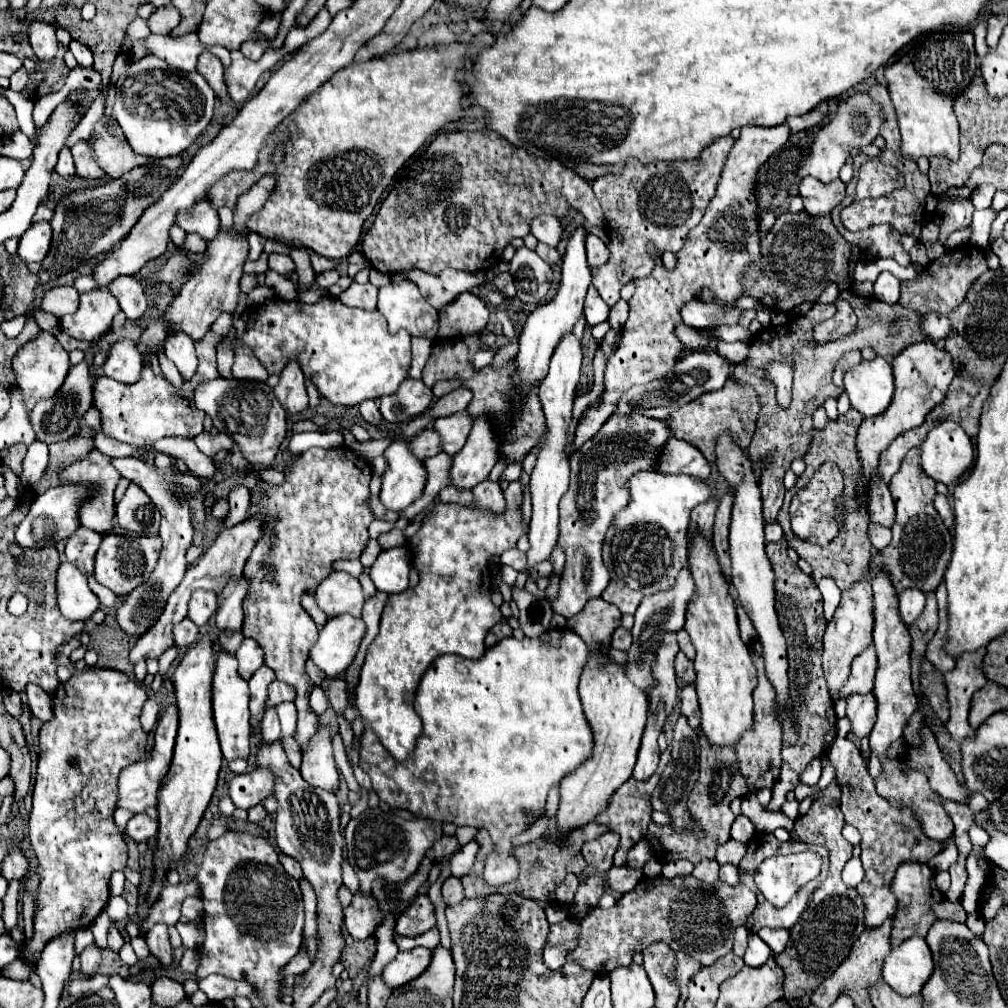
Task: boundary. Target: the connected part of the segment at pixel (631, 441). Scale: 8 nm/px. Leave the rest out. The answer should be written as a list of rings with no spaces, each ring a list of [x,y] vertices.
[[[611,415],[601,431],[571,455],[571,483],[559,503],[559,543],[567,555],[567,563],[559,595],[551,603],[553,611],[565,619],[577,615],[589,599],[599,597],[607,587],[609,571],[601,561],[605,531],[617,511],[629,501],[627,479],[637,471],[653,471],[667,437],[669,431],[659,419],[643,415]]]

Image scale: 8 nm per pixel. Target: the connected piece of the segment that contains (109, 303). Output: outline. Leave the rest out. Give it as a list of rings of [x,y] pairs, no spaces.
[[[95,289],[79,295],[79,309],[61,317],[61,329],[83,341],[95,341],[109,331],[113,317],[119,313],[117,299],[109,289]]]

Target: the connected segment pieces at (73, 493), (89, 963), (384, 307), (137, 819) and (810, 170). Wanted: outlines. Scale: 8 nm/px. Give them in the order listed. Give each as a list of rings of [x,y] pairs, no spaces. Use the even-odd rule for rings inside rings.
[[[71,483],[47,489],[45,493],[37,495],[35,501],[31,503],[29,515],[17,527],[17,533],[15,533],[17,543],[23,549],[43,549],[47,545],[55,545],[59,541],[69,539],[69,535],[73,535],[73,531],[77,531],[79,527],[77,511],[85,499],[89,499],[89,487],[77,487]]]
[[[91,943],[89,947],[85,947],[85,951],[79,955],[79,959],[81,959],[81,971],[83,971],[83,975],[91,977],[91,975],[95,975],[97,969],[99,969],[101,949],[99,949],[95,943]]]
[[[413,281],[389,283],[381,287],[377,309],[387,319],[391,333],[405,329],[411,337],[437,337],[439,313],[425,303]]]
[[[139,813],[139,815],[135,815],[135,817],[127,823],[125,833],[127,833],[135,843],[147,841],[149,837],[155,837],[155,835],[157,835],[157,821],[151,819],[151,817],[145,815],[145,813]]]
[[[855,93],[847,99],[841,101],[837,117],[827,123],[825,127],[821,127],[809,147],[809,155],[803,159],[803,165],[795,171],[795,179],[789,187],[797,185],[803,175],[813,175],[815,179],[829,183],[833,179],[839,177],[839,169],[845,165],[849,153],[853,147],[865,147],[871,145],[873,139],[879,135],[879,127],[883,123],[883,115],[881,115],[881,105],[873,103],[873,99],[869,99],[869,93]]]

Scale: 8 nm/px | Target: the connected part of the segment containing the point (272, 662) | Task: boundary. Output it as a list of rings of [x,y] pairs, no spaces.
[[[313,447],[299,457],[285,469],[287,483],[271,485],[261,481],[250,489],[251,500],[258,505],[257,515],[279,515],[279,521],[271,521],[265,531],[265,563],[247,563],[245,575],[249,577],[249,593],[243,601],[245,621],[243,621],[243,635],[257,639],[257,643],[265,651],[265,663],[277,673],[277,679],[285,681],[295,689],[295,707],[297,707],[297,731],[293,739],[297,741],[301,753],[305,751],[309,739],[317,733],[319,717],[309,707],[309,697],[313,683],[305,673],[305,661],[309,657],[309,647],[317,641],[319,629],[309,617],[309,613],[301,607],[301,595],[309,589],[315,589],[329,573],[331,563],[337,559],[359,559],[361,551],[369,541],[367,527],[375,519],[373,511],[369,509],[369,481],[371,481],[371,465],[357,457],[349,447],[341,449],[319,449]]]

